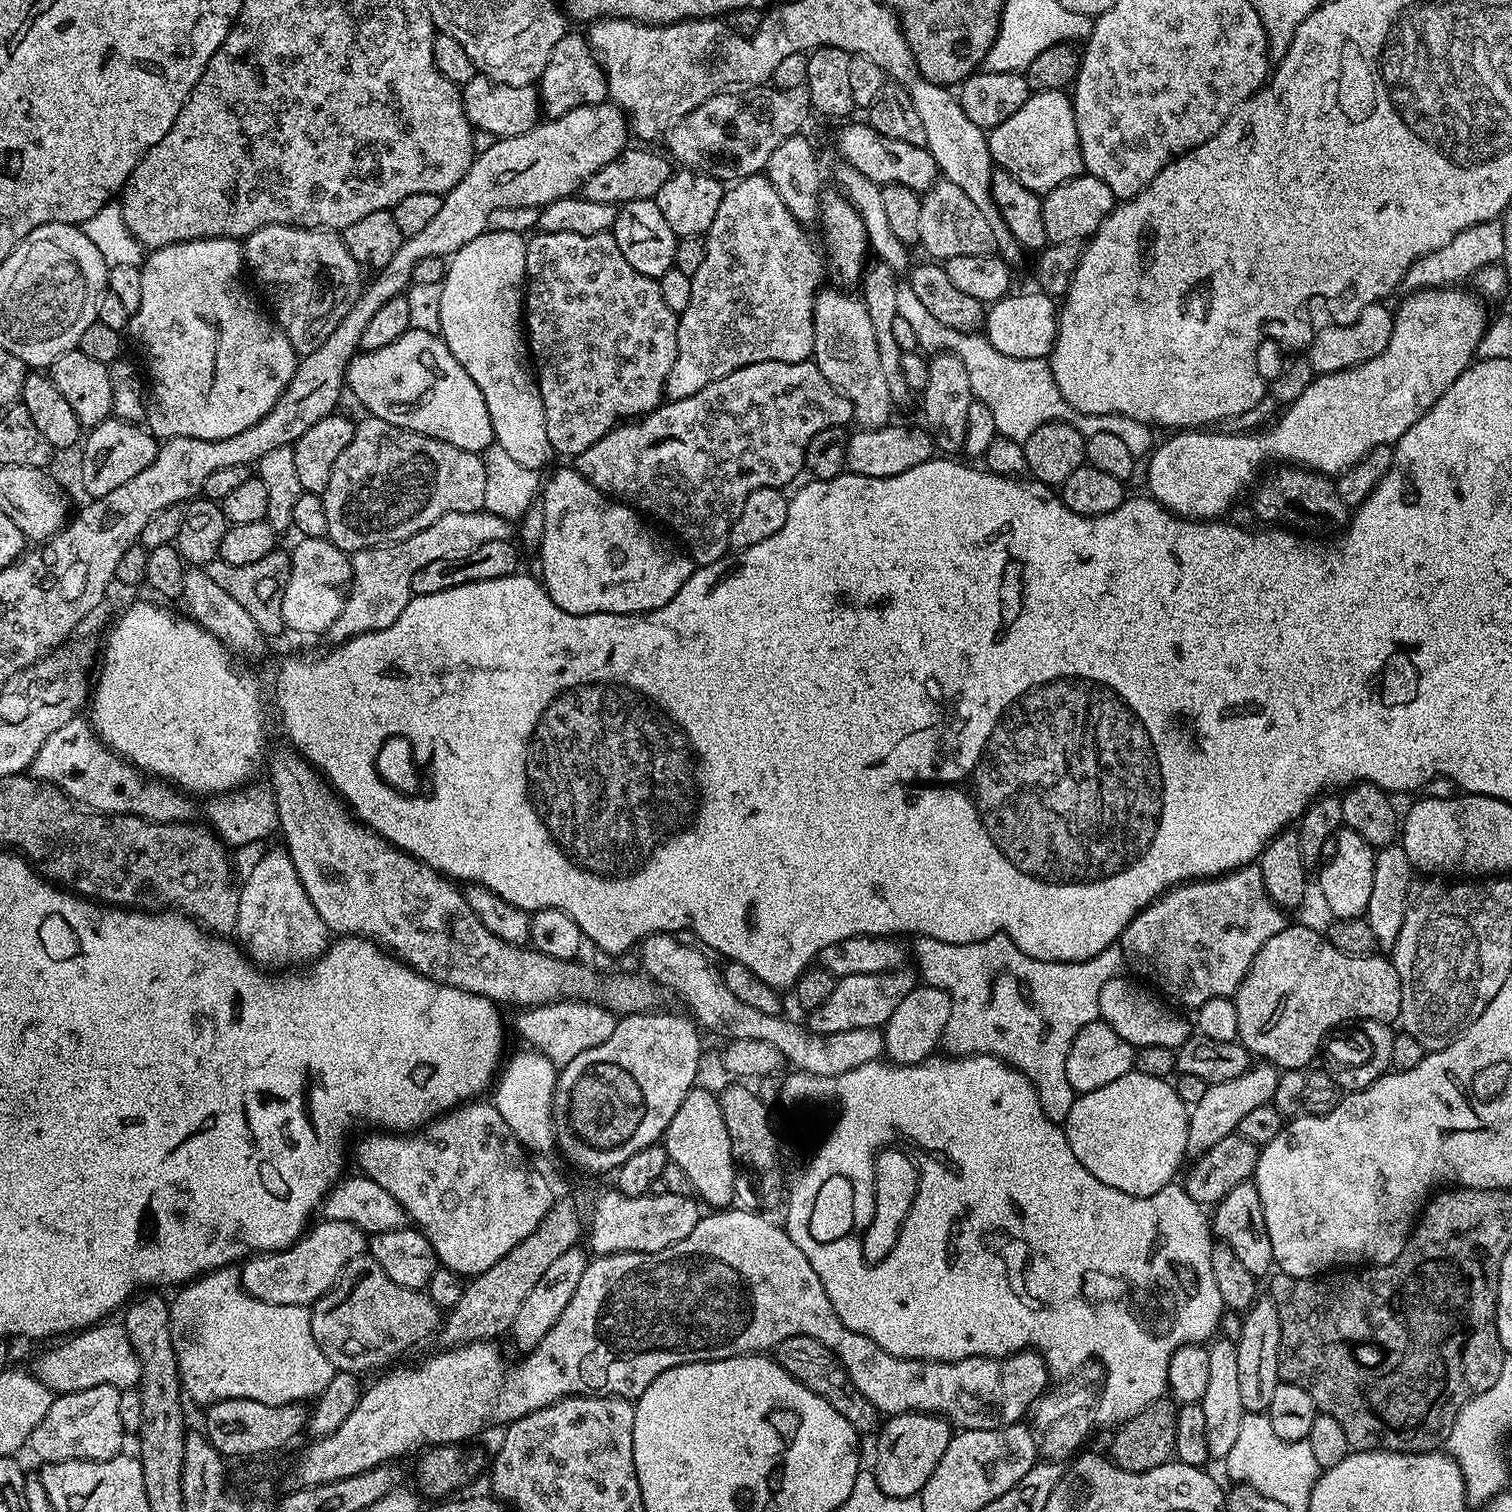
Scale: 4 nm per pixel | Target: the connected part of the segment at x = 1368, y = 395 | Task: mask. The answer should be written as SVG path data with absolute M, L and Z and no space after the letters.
M1460 286L1424 288L1420 291L1405 295L1404 298L1405 300L1400 304L1400 309L1398 307L1395 309L1392 322L1392 333L1390 334L1390 342L1386 346L1386 350L1382 350L1382 352L1374 358L1370 358L1366 362L1356 365L1354 368L1343 368L1337 372L1325 372L1317 375L1310 382L1310 386L1306 386L1306 390L1302 390L1302 394L1299 398L1283 409L1284 417L1282 417L1273 428L1268 428L1265 432L1180 430L1175 434L1169 435L1172 437L1170 437L1165 444L1157 443L1146 460L1147 495L1151 496L1153 500L1157 500L1157 502L1162 507L1167 508L1168 511L1175 512L1177 516L1183 516L1189 520L1214 520L1223 517L1225 515L1223 512L1230 511L1232 503L1234 503L1248 487L1248 491L1253 487L1254 481L1257 479L1256 471L1259 470L1260 463L1267 457L1280 460L1276 462L1291 462L1313 472L1343 474L1347 472L1353 464L1360 463L1361 460L1371 456L1377 449L1395 445L1396 441L1400 439L1400 436L1406 434L1406 430L1410 430L1410 426L1414 426L1414 422L1418 422L1418 418L1422 418L1422 414L1426 414L1430 410L1430 406L1434 406L1434 402L1438 398L1442 398L1442 394L1445 390L1468 369L1469 364L1473 363L1476 355L1476 347L1478 346L1478 342L1484 337L1484 330L1486 327L1486 319L1484 320L1485 301L1481 299L1479 295L1473 294L1473 296L1471 296L1470 293L1463 292Z

